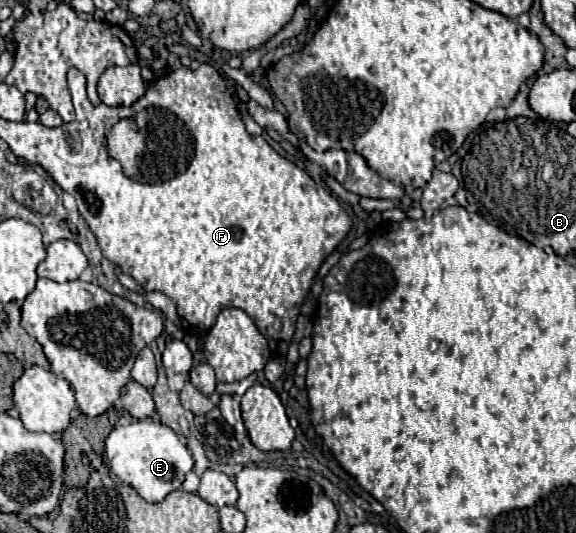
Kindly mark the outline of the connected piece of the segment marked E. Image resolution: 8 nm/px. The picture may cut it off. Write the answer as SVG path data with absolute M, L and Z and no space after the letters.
M124 412L116 423L117 427L113 427L105 439L105 457L109 461L109 469L119 481L131 485L149 503L159 503L171 491L179 489L185 475L193 469L193 457L185 443L171 427L163 425L156 418L136 420Z

